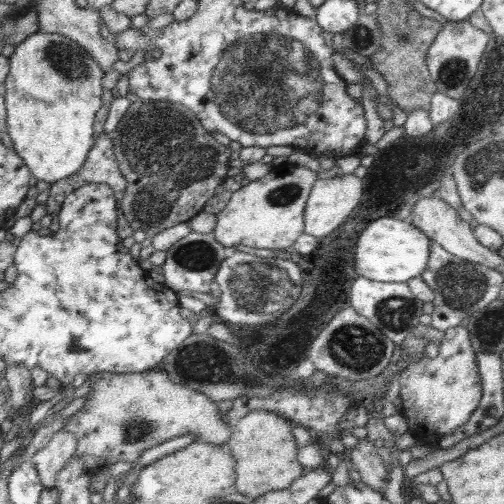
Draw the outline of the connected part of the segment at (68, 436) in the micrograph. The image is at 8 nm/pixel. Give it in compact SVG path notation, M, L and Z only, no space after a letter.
M66 429L52 434L52 438L30 460L33 468L40 475L45 488L56 485L56 474L62 471L67 461L72 458L78 448L78 438Z

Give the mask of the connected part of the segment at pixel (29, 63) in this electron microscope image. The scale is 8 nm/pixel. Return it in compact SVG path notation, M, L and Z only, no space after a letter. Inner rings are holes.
M32 33L16 45L10 59L10 72L4 82L4 100L7 110L7 133L13 142L13 149L31 172L33 181L48 182L52 185L76 174L95 143L94 118L102 108L102 78L105 72L86 50L67 36Z

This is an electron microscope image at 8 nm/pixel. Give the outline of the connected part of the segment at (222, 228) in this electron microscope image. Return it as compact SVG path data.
M300 165L273 167L267 176L250 182L235 192L224 210L216 215L216 241L225 248L252 246L253 248L286 249L304 233L304 210L317 173Z

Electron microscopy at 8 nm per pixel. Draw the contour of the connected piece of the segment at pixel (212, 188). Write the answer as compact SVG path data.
M132 93L128 96L132 99L130 108L122 116L118 126L109 133L120 172L127 181L126 192L119 207L134 231L146 231L147 238L152 239L156 232L189 222L203 211L208 200L214 201L216 188L227 178L232 149L218 143L188 107L172 101L135 98Z

